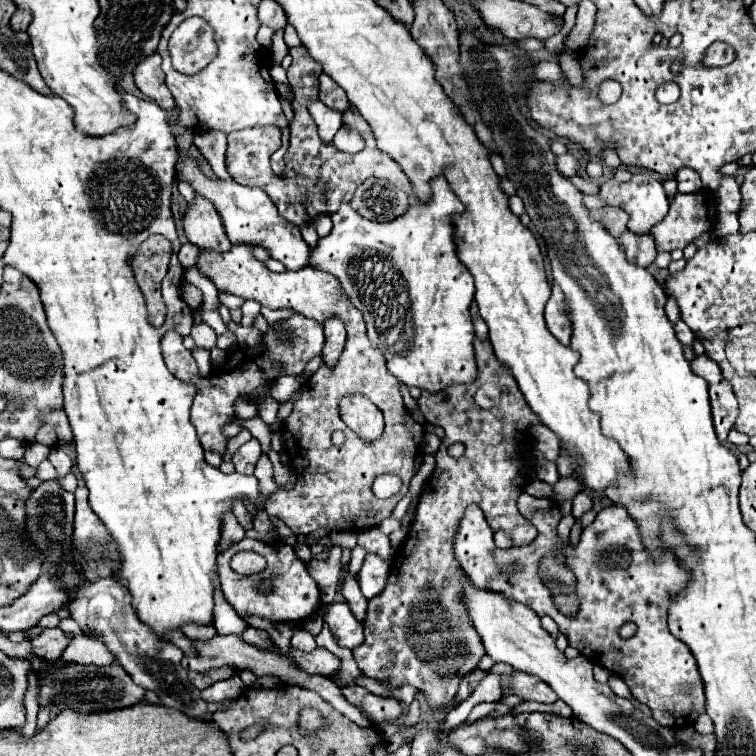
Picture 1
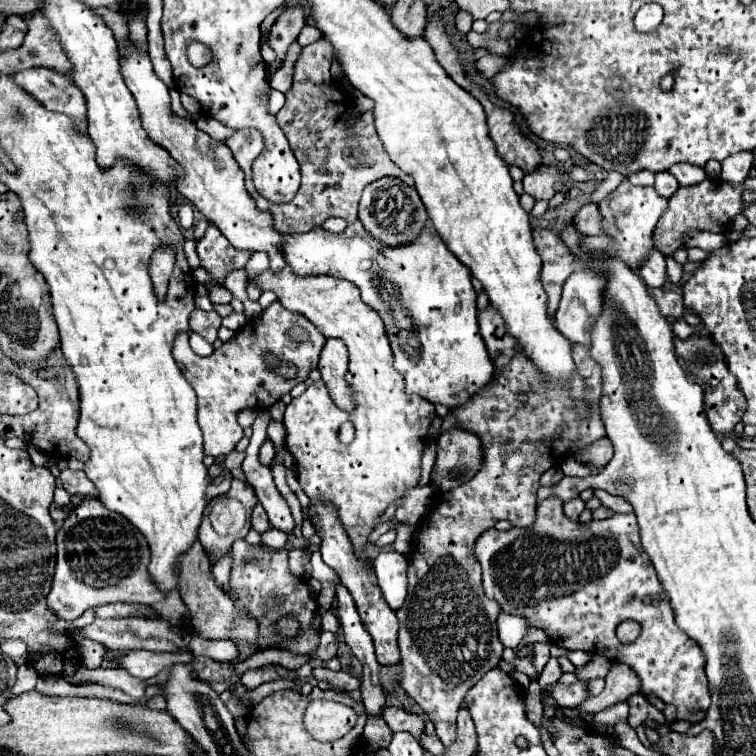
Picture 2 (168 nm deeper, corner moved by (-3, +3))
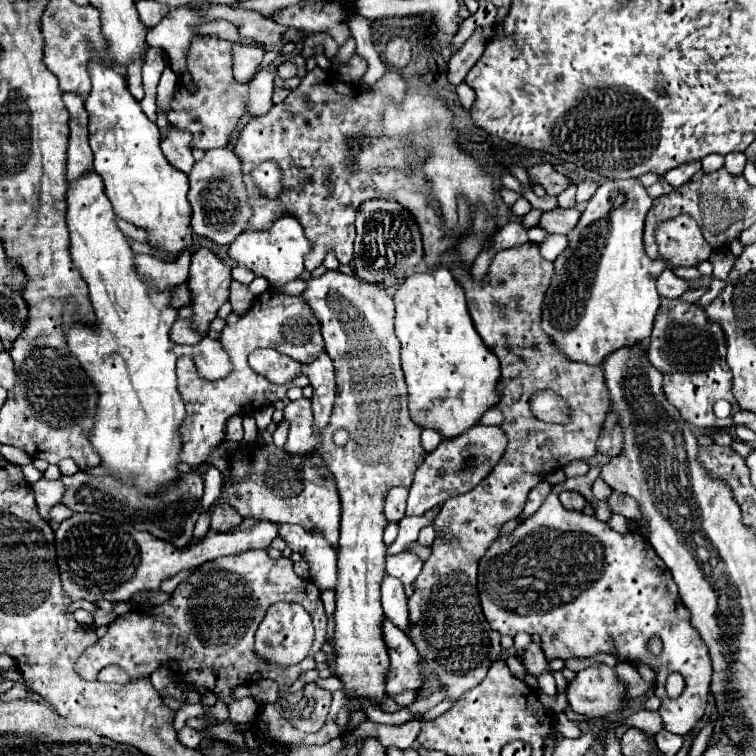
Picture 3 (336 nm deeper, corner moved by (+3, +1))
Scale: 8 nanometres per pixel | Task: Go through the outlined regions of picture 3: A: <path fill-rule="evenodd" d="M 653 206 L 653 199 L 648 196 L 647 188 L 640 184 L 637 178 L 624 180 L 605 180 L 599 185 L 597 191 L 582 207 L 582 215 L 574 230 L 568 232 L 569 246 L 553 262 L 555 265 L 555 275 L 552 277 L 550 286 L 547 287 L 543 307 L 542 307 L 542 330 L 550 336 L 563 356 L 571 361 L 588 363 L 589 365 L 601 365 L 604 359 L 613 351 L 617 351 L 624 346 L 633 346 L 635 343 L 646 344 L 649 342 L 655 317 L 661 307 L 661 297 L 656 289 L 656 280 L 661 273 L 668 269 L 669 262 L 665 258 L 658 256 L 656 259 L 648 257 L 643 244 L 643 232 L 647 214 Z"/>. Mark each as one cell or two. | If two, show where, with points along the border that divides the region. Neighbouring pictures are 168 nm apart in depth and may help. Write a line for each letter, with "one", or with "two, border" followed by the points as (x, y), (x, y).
A: one

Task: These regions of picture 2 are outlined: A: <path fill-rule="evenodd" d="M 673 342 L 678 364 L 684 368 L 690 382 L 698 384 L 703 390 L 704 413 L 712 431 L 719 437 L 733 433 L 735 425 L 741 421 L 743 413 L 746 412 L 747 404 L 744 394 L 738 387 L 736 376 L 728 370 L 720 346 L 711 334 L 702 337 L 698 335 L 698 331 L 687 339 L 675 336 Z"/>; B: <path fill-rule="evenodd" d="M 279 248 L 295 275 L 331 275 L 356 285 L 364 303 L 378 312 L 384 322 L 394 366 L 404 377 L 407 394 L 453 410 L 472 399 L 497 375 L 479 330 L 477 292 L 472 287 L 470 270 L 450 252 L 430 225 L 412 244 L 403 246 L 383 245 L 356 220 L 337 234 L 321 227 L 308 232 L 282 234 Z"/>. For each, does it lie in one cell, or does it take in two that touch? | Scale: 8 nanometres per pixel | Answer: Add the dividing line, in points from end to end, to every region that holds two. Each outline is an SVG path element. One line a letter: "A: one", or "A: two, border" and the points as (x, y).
A: one
B: one

